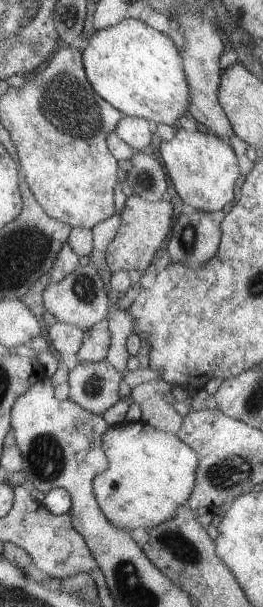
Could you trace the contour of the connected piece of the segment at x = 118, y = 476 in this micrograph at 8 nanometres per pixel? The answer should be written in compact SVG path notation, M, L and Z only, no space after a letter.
M142 420L135 423L121 422L111 426L102 435L102 446L109 465L93 478L93 491L105 518L112 525L128 532L139 526L151 529L173 519L177 508L186 505L195 485L199 456L177 434L160 432Z

